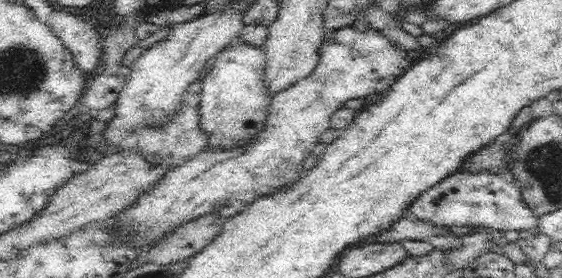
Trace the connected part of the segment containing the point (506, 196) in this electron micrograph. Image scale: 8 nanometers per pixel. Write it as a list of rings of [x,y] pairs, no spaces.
[[[499,174],[447,175],[418,193],[417,197],[407,204],[406,213],[421,220],[429,219],[438,225],[449,227],[477,225],[488,230],[515,230],[521,233],[538,226],[537,217],[529,208],[523,206],[519,186],[507,183]]]

